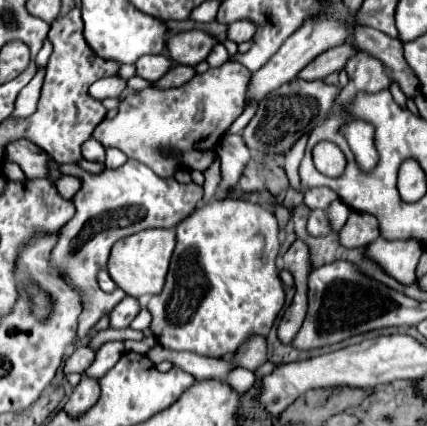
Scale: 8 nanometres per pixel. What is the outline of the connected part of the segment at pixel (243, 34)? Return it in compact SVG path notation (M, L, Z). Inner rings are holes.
M235 21L229 23L227 27L227 39L231 39L233 43L245 43L255 34L255 25L251 21Z

